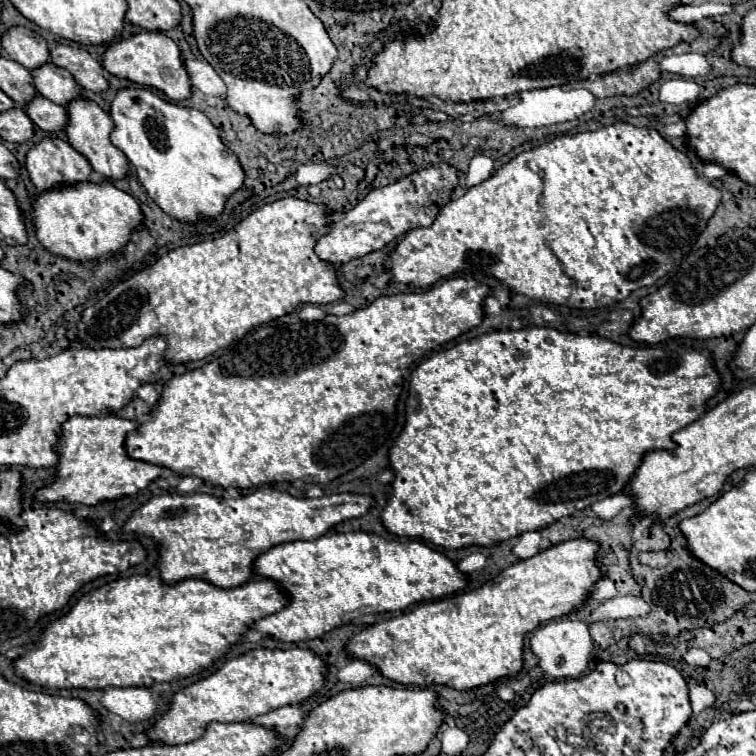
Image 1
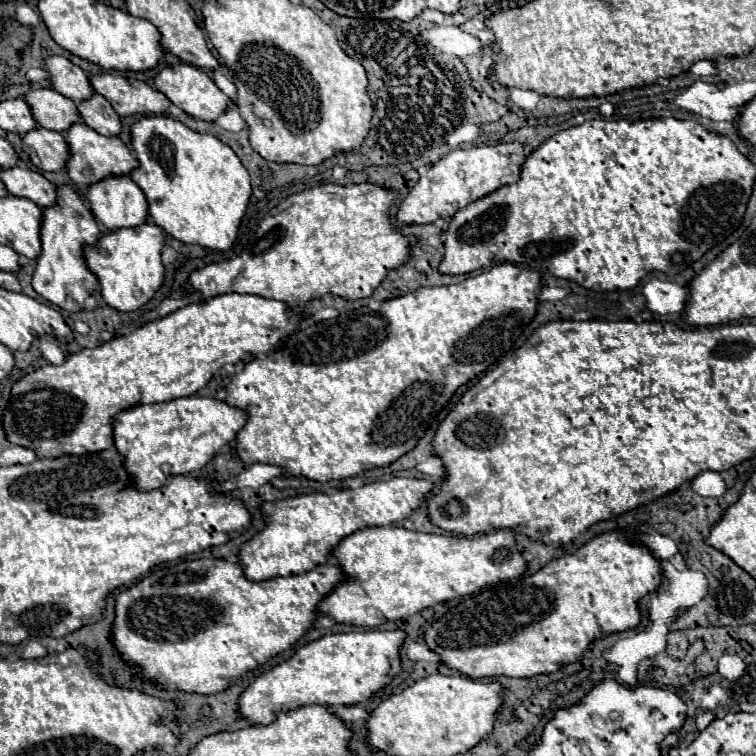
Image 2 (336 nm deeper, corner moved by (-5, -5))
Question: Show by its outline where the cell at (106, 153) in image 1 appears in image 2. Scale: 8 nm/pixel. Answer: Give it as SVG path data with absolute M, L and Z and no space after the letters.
M112 176L96 182L86 194L90 210L106 230L140 226L148 218L148 202L144 192L130 176Z

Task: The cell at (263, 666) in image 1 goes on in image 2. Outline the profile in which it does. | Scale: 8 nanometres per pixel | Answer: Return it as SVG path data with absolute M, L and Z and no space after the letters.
M356 630L356 632L338 632L322 636L320 640L314 640L302 648L296 650L296 654L268 670L266 674L260 674L240 696L240 716L252 720L254 724L270 724L276 720L278 712L296 710L308 704L320 704L320 706L338 706L338 704L360 704L364 700L370 700L378 690L390 684L394 676L400 674L402 662L400 662L400 648L406 638L404 630Z

